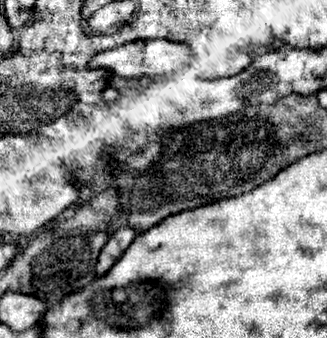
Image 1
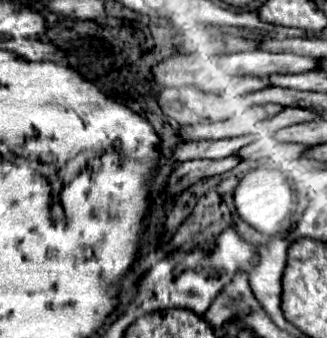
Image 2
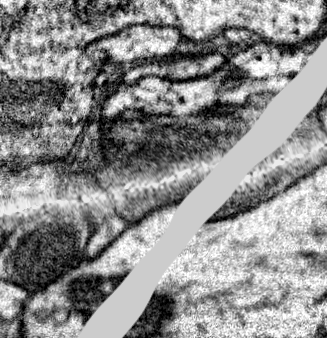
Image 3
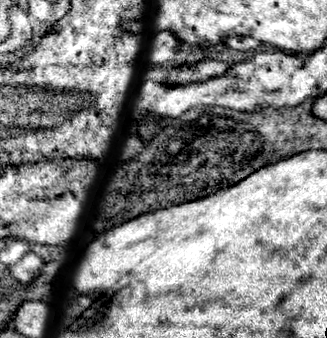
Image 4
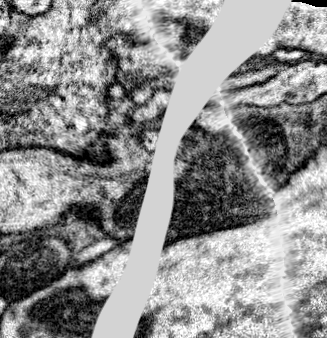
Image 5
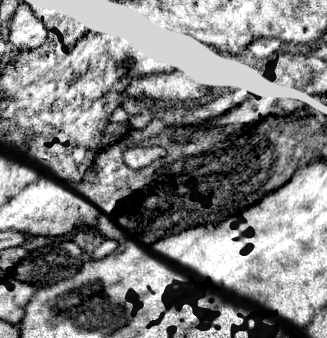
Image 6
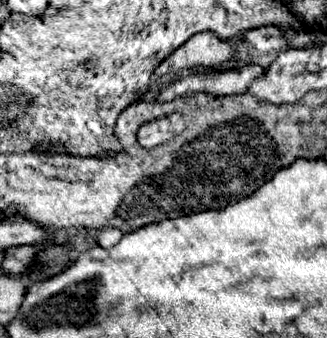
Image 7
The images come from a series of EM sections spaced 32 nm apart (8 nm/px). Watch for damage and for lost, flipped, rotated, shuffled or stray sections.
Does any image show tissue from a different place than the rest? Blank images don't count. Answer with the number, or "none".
2

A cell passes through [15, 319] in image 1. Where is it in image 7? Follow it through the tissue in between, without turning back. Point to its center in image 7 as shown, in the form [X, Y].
[2, 300]

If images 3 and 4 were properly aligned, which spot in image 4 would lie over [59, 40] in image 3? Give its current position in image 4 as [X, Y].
[96, 50]

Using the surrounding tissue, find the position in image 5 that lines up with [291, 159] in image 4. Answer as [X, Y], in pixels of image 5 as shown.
[314, 159]

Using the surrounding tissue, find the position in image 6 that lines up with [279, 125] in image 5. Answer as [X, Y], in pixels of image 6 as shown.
[269, 140]

